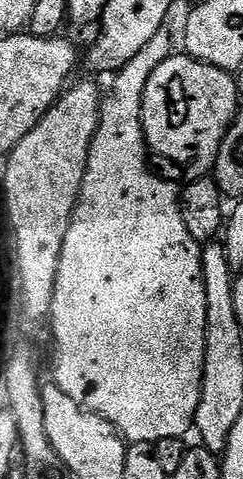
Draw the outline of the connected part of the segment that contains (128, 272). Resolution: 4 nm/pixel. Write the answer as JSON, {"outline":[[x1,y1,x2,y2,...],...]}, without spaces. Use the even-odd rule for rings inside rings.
{"outline":[[163,29,127,61,121,70,112,76,109,88,104,88,101,97,101,112,95,137,91,141,87,169,83,177,81,192,77,198,77,208,73,210,73,220,67,229,67,237,63,241,63,253,59,257,59,269,55,277,53,290,53,339,57,342,57,376,55,382,63,393,71,397,85,410,101,415,111,423,129,443,158,443,164,439,179,439,194,430,193,418,197,416,201,400,201,378,203,377,203,361,205,360,205,330,207,329,207,289,201,280,202,244,187,233,187,225,183,225,183,213,179,198,178,184,168,183,165,179,153,175,149,168,150,156,143,133,141,110,143,109,143,93,147,89,147,81,163,61,172,54,173,39,168,30]]}

